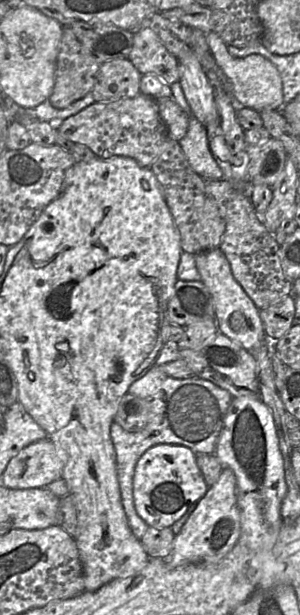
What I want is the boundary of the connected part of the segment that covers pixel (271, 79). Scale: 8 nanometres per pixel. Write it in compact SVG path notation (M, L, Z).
M211 31L205 37L218 67L231 84L233 98L241 106L254 109L259 113L267 110L282 110L284 103L281 78L275 66L268 59L258 54L243 58L232 57L228 52L228 45L216 32Z

